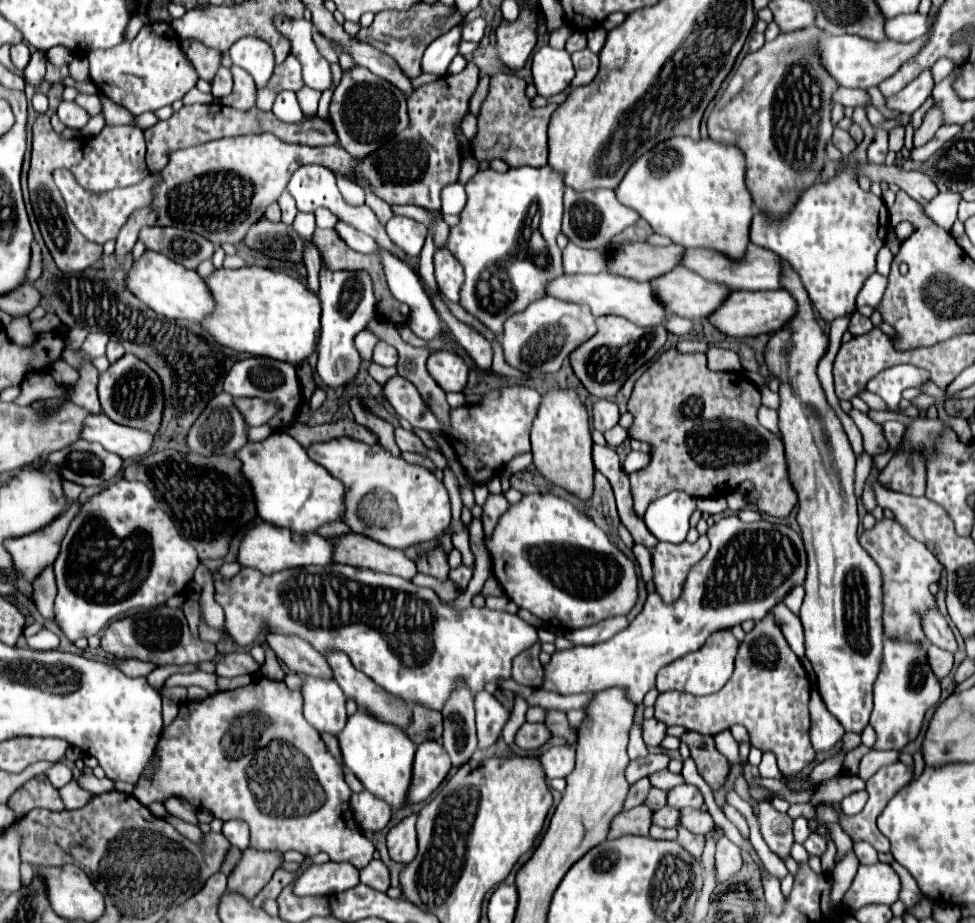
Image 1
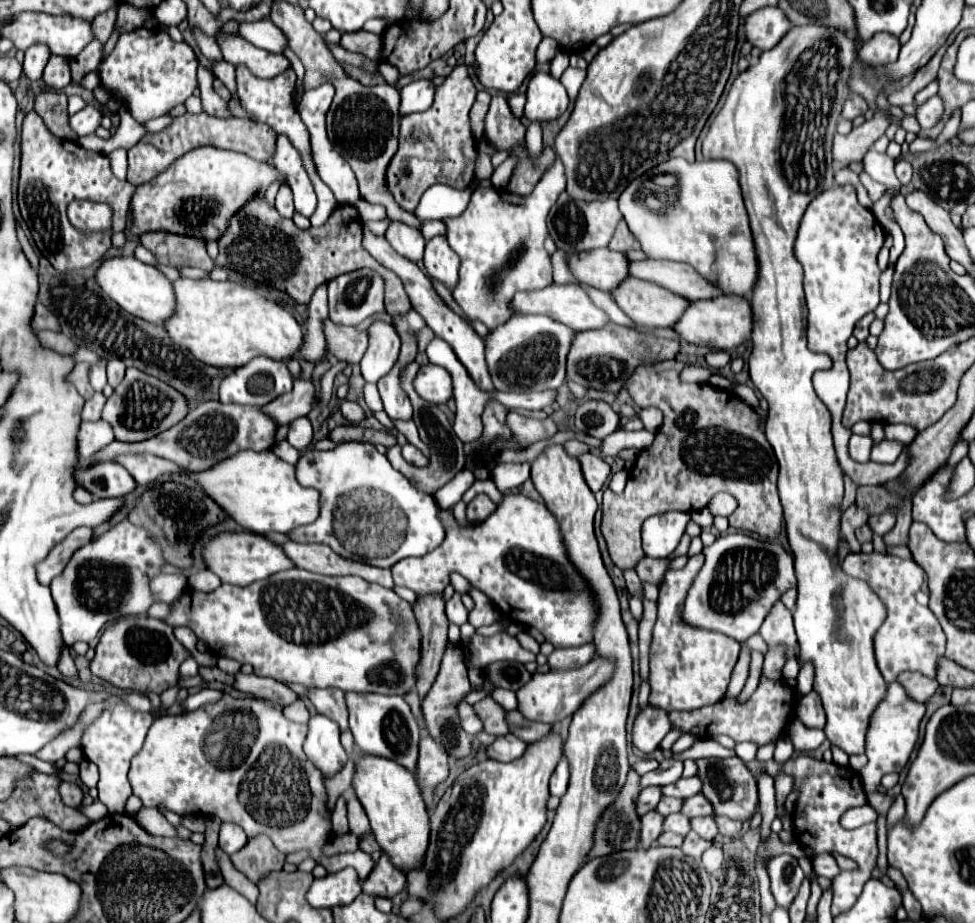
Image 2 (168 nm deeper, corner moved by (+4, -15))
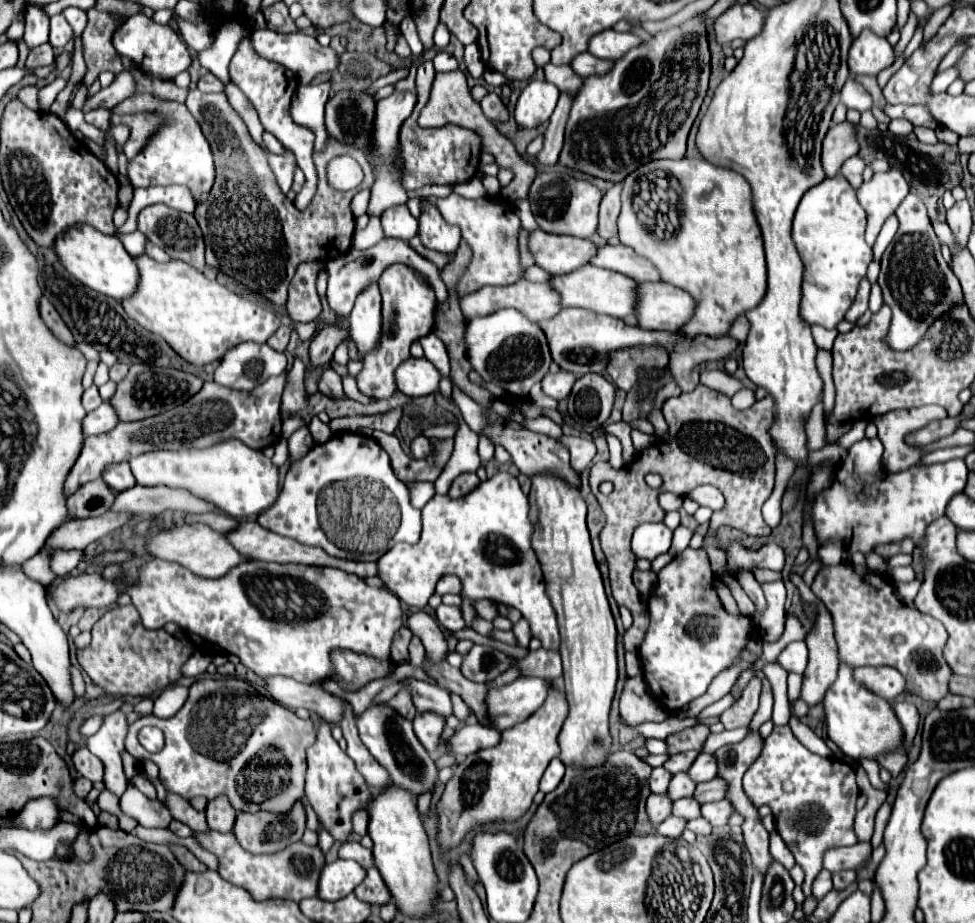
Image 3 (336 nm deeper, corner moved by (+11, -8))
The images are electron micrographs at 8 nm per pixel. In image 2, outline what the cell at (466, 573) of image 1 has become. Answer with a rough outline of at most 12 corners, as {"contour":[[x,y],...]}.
{"contour":[[455,593],[445,607],[447,619],[455,625],[467,621],[469,611]]}

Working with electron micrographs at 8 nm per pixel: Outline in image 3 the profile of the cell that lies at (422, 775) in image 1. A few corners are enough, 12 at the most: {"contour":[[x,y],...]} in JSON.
{"contour":[[418,714],[414,734],[428,754],[442,742],[444,718]]}

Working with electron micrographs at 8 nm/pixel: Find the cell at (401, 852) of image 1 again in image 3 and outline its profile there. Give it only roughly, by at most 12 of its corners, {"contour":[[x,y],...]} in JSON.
{"contour":[[376,866],[356,886],[356,896],[386,904],[392,896]]}

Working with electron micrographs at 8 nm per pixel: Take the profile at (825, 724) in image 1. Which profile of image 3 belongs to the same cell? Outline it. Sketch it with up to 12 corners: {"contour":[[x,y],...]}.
{"contour":[[826,608],[808,632],[810,660],[800,700],[822,702],[838,672],[838,646]]}

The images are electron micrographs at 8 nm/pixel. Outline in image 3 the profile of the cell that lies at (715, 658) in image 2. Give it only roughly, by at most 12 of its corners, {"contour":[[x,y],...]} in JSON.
{"contour":[[702,548],[658,572],[640,644],[672,712],[702,696],[754,632],[716,608]]}

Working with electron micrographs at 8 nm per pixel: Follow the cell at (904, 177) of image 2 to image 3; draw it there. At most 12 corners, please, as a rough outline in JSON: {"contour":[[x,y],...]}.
{"contour":[[896,168],[874,174],[858,188],[868,214],[866,242],[908,194]]}

